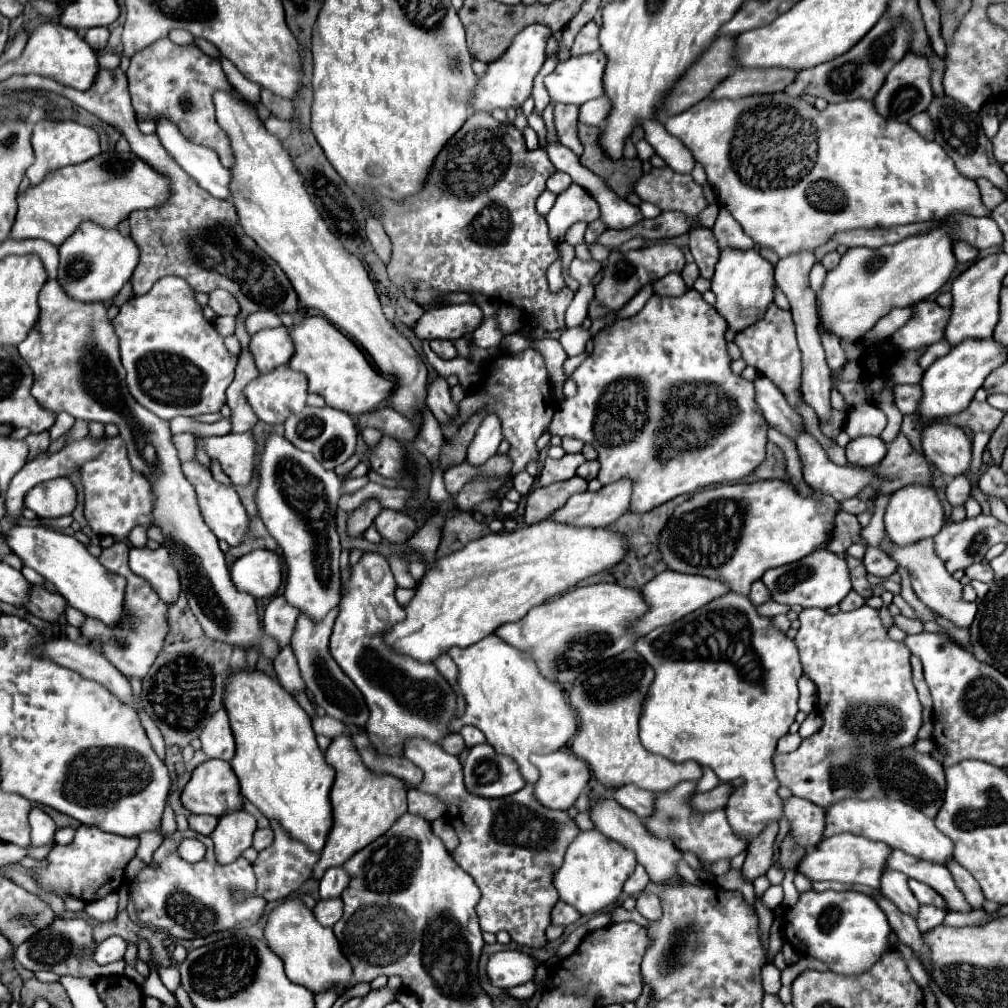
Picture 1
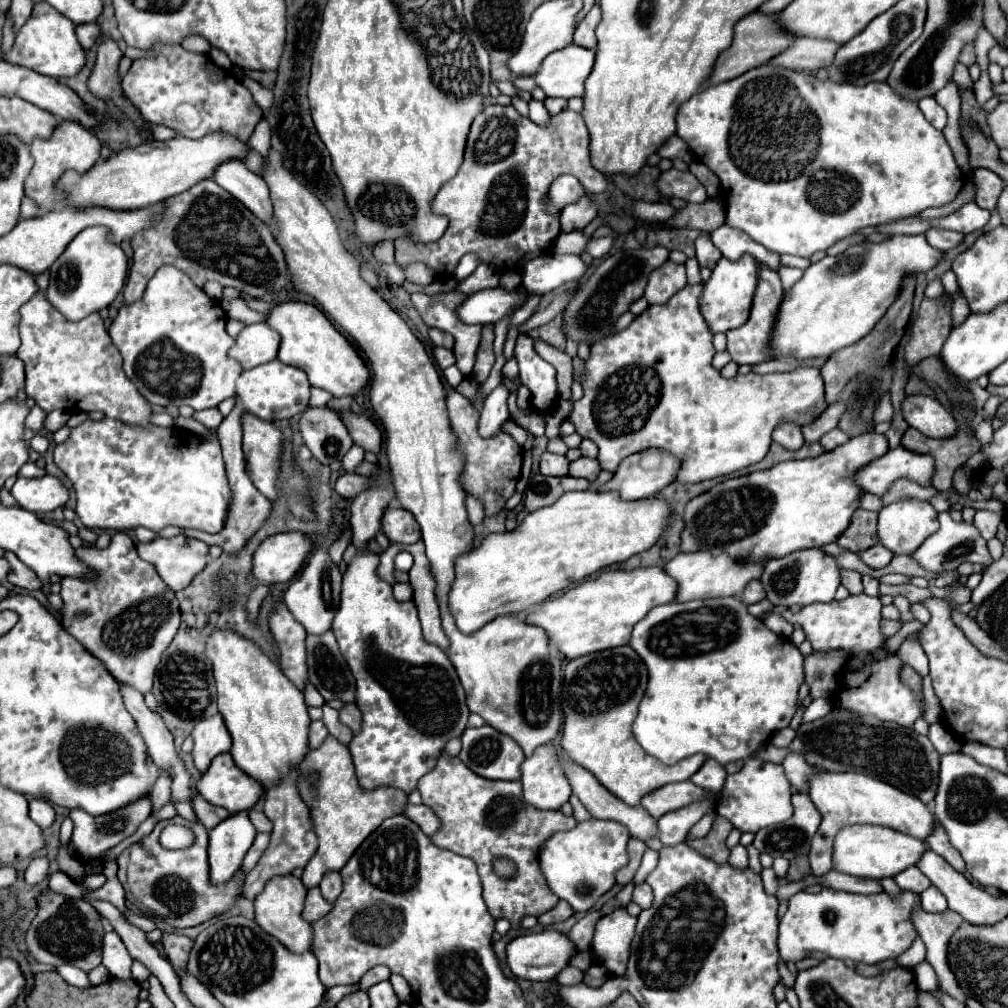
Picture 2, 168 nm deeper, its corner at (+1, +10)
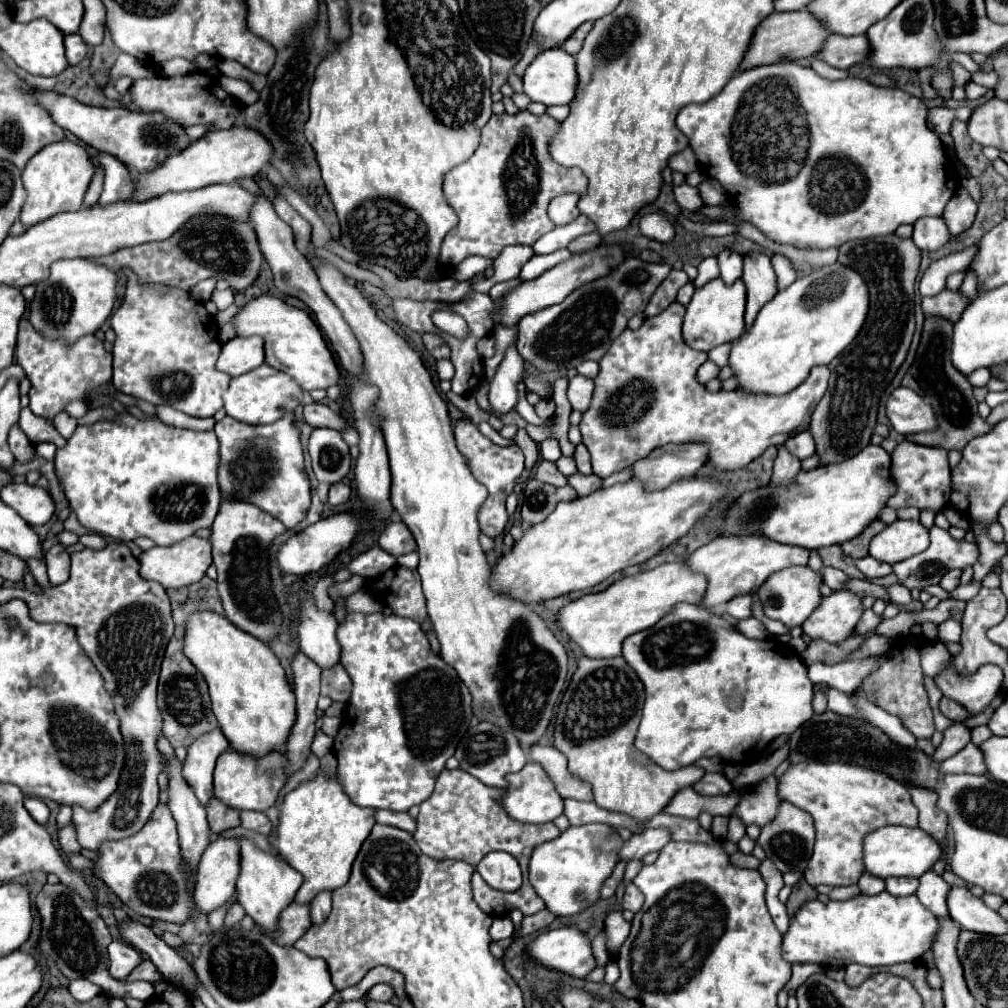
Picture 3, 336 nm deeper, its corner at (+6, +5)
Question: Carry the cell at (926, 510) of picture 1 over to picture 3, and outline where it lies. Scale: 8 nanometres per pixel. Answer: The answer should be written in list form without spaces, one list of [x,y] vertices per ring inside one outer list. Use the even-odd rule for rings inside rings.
[[[899,519],[871,539],[869,555],[883,563],[899,563],[929,547],[929,531],[919,521]]]

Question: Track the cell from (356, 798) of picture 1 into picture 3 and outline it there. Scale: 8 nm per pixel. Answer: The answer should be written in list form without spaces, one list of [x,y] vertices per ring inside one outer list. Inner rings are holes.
[[[321,771],[313,781],[305,781],[295,791],[287,793],[277,809],[279,809],[279,825],[277,825],[277,837],[271,841],[271,847],[277,849],[285,857],[285,861],[303,875],[303,885],[299,887],[295,901],[309,903],[321,891],[333,891],[335,887],[343,887],[351,875],[351,865],[363,841],[367,839],[371,827],[375,825],[373,809],[363,809],[353,805],[349,797],[343,793],[343,787],[337,783],[337,779],[325,777]]]

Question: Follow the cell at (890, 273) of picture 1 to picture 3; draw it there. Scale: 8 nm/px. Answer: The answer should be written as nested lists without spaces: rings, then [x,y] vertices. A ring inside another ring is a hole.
[[[839,263],[825,265],[797,279],[791,287],[779,291],[775,299],[763,305],[751,329],[745,331],[739,337],[739,341],[733,341],[733,347],[729,353],[729,367],[733,369],[733,377],[737,379],[739,387],[751,395],[789,393],[791,389],[795,389],[807,379],[811,367],[831,363],[857,337],[859,329],[863,327],[867,307],[869,307],[867,285],[863,277],[859,277],[859,273],[855,273],[849,267],[843,267]]]

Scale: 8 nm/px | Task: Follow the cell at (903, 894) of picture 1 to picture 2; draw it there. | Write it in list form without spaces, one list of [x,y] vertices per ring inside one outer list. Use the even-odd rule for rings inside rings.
[[[916,906],[912,910],[912,924],[918,930],[920,938],[924,940],[924,944],[926,944],[926,950],[928,950],[926,958],[932,964],[932,968],[936,970],[942,990],[946,994],[950,994],[952,998],[960,1000],[960,1002],[964,1002],[966,996],[958,988],[956,978],[954,978],[954,974],[948,968],[946,946],[948,946],[950,936],[954,934],[954,930],[962,922],[964,922],[964,918],[958,912],[952,912],[952,910],[946,910],[946,912],[940,912],[940,914],[926,912],[922,906]]]

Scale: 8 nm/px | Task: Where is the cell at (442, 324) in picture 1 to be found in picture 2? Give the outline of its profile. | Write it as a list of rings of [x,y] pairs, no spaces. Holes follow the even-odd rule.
[[[502,288],[480,290],[470,294],[458,308],[456,316],[464,324],[492,324],[504,318],[510,310],[514,310],[520,302],[516,292],[508,292]]]

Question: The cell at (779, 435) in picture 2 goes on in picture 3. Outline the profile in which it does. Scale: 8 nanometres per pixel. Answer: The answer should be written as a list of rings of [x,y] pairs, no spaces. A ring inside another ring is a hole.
[[[779,447],[779,455],[775,459],[775,469],[771,477],[771,485],[787,487],[795,481],[797,473],[801,471],[801,463],[797,457],[793,457],[785,447]]]

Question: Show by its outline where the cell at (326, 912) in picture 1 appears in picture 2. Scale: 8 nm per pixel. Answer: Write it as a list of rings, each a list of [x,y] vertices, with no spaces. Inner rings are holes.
[[[312,888],[312,890],[308,890],[306,904],[304,904],[304,910],[302,910],[304,920],[308,920],[308,922],[316,922],[316,920],[320,920],[322,916],[326,916],[330,910],[332,910],[332,904],[330,904],[328,900],[322,898],[320,888]]]

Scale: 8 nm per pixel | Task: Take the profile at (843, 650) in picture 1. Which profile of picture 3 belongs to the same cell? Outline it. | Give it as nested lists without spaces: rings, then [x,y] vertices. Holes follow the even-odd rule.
[[[833,591],[829,597],[823,597],[817,609],[811,613],[811,617],[803,623],[803,633],[807,633],[811,639],[825,639],[829,643],[841,643],[843,639],[851,637],[857,621],[863,615],[861,599],[847,591]]]

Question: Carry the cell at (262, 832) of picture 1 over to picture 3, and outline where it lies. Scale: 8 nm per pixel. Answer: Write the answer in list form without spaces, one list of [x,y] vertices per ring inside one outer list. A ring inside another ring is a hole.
[[[241,811],[241,825],[245,827],[245,829],[251,829],[251,831],[257,831],[257,833],[261,833],[261,835],[269,835],[271,833],[271,829],[273,829],[273,825],[271,825],[271,821],[267,819],[267,815],[265,813],[255,813],[255,811]]]

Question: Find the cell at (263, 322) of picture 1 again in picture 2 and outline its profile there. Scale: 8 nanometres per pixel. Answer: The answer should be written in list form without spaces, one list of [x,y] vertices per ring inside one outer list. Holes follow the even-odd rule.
[[[242,298],[230,300],[230,302],[222,302],[222,308],[224,308],[224,312],[226,312],[228,318],[236,318],[236,320],[240,320],[240,322],[244,322],[244,324],[262,322],[262,320],[266,318],[266,314],[260,314],[260,312],[248,308]]]

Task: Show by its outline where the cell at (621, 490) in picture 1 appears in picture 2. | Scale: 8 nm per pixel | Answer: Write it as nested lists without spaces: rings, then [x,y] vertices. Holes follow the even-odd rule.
[[[644,450],[620,462],[612,480],[596,484],[594,490],[616,490],[622,500],[644,500],[668,486],[676,476],[676,458],[662,450]]]

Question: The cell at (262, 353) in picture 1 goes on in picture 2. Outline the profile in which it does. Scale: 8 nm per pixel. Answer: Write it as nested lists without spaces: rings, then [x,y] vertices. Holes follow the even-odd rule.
[[[266,322],[260,324],[250,324],[246,326],[238,338],[236,344],[230,350],[230,356],[236,358],[242,368],[252,368],[260,366],[264,362],[270,362],[278,356],[280,348],[280,334],[272,330]]]

